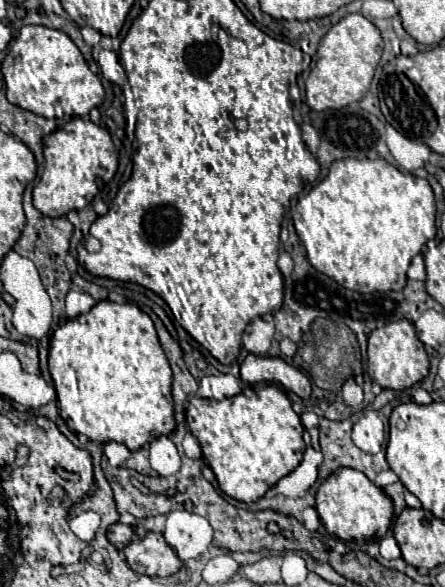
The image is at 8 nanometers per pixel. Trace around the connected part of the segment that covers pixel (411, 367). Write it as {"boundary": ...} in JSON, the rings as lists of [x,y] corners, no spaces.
{"boundary":[[[402,318],[396,322],[388,322],[382,328],[376,328],[368,336],[368,374],[372,382],[382,388],[406,390],[412,384],[424,380],[428,376],[428,354],[424,344],[416,336],[416,328],[410,320]]]}

